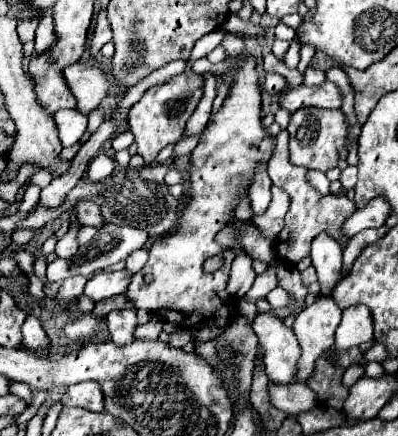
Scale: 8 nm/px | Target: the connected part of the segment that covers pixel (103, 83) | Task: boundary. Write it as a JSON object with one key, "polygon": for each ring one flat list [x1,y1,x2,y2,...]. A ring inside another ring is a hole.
{"polygon":[[73,63,63,69,63,79,77,99,79,111,89,115,109,93,109,75,91,63]]}

